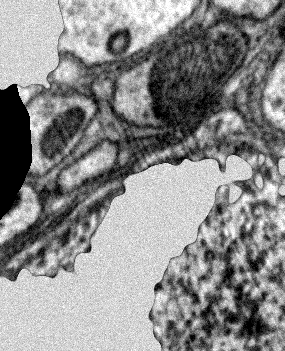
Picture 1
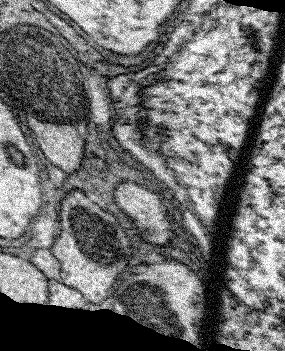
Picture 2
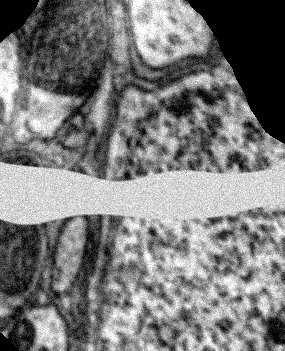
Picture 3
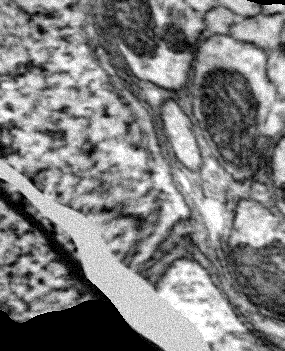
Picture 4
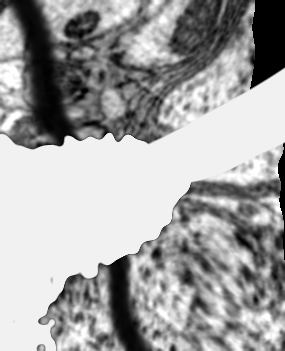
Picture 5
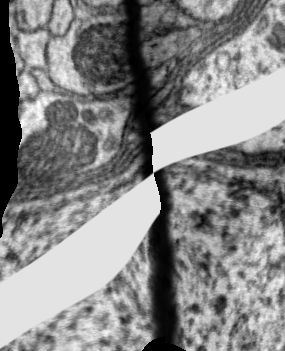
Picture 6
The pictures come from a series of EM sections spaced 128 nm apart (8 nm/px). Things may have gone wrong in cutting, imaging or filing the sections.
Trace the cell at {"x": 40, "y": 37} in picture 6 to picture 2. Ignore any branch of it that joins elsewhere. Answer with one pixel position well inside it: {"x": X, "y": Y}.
{"x": 59, "y": 296}

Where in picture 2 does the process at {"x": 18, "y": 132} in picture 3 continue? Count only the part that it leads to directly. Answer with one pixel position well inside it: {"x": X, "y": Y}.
{"x": 56, "y": 176}

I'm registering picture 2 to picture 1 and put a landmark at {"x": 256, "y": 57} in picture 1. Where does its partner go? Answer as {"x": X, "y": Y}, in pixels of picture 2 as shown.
{"x": 60, "y": 42}

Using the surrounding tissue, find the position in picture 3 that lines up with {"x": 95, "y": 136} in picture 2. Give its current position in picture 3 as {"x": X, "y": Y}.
{"x": 89, "y": 137}

